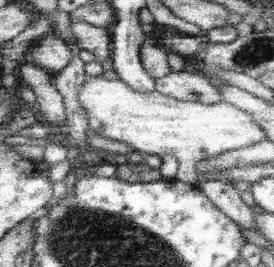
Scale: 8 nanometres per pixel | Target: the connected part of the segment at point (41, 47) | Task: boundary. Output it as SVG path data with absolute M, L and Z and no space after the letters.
M55 32L38 39L28 55L31 62L54 74L66 69L74 57L73 49Z

